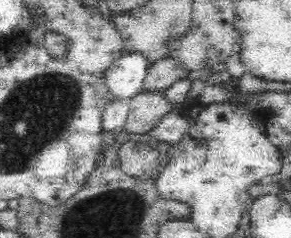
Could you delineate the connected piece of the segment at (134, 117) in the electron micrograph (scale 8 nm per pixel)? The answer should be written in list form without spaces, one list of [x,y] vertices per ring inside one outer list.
[[[161,91],[137,94],[129,99],[129,113],[122,130],[131,135],[147,133],[163,115],[173,109]]]

